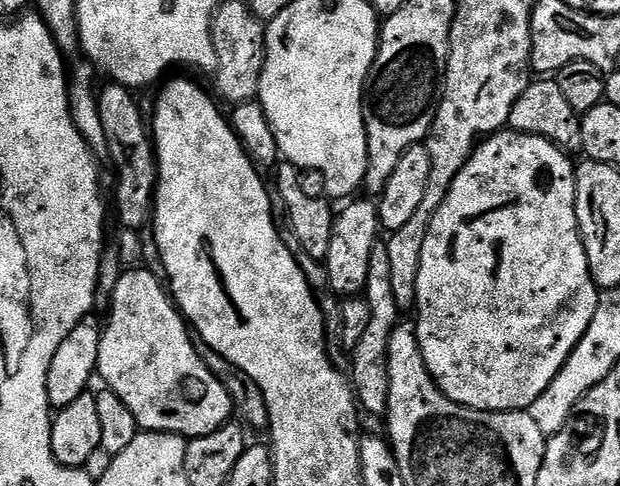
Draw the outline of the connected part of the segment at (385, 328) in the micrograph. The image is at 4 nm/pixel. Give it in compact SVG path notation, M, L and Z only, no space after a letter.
M385 242L375 243L372 249L364 300L369 304L368 326L350 353L350 382L361 410L382 417L388 403L388 339L400 320L400 310L392 292L391 259Z

